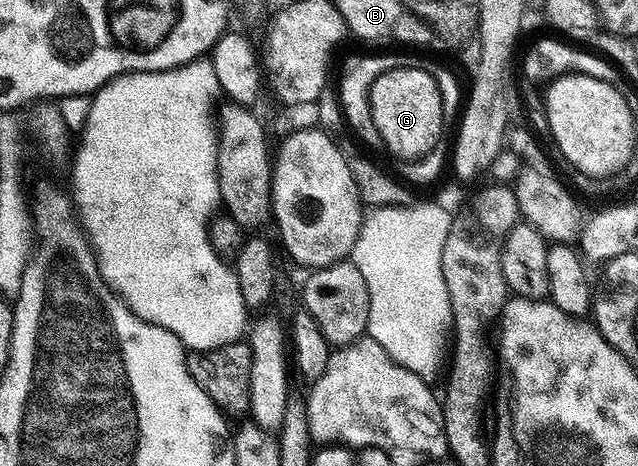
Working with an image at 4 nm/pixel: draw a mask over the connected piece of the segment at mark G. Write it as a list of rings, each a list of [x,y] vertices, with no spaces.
[[[398,68],[380,74],[372,83],[371,112],[385,151],[395,152],[396,157],[417,160],[437,149],[446,124],[441,106],[441,90],[432,72],[418,68]]]

